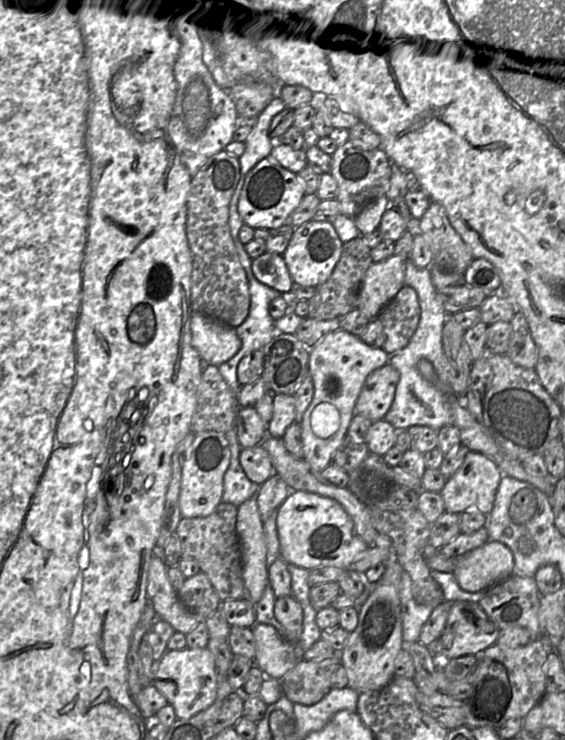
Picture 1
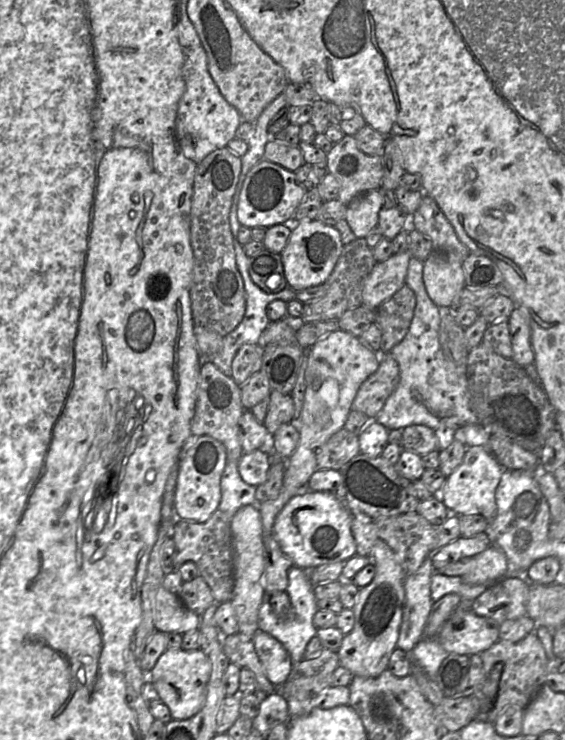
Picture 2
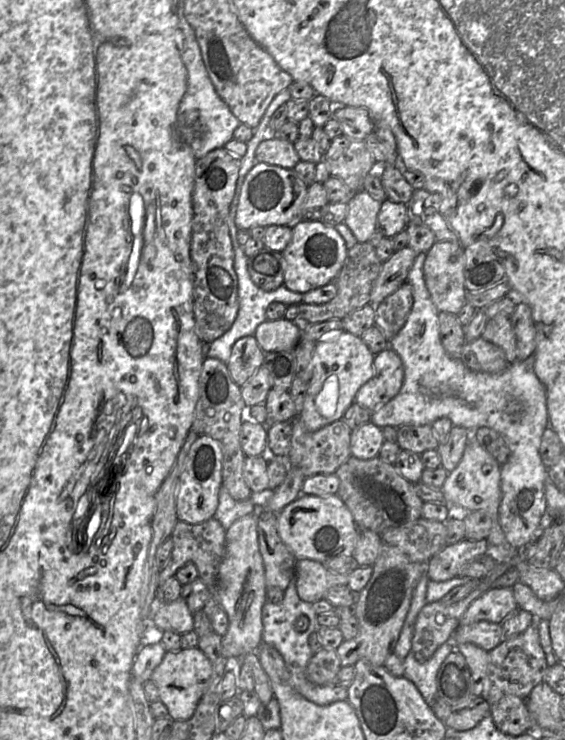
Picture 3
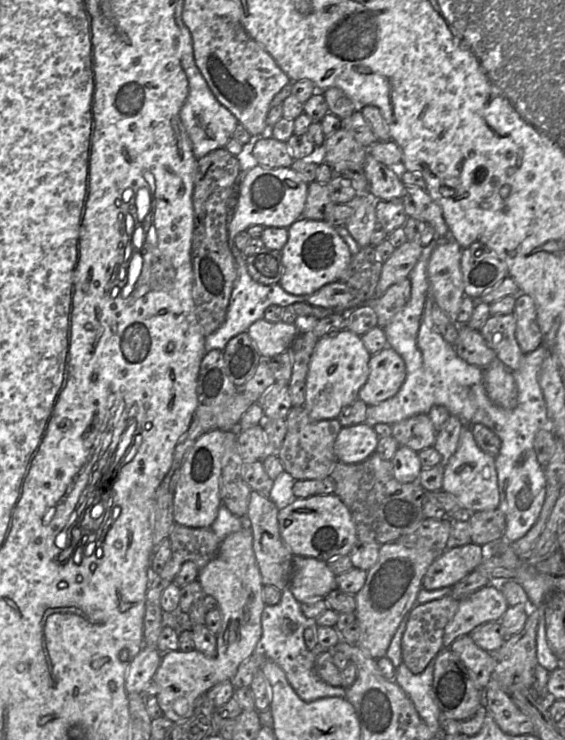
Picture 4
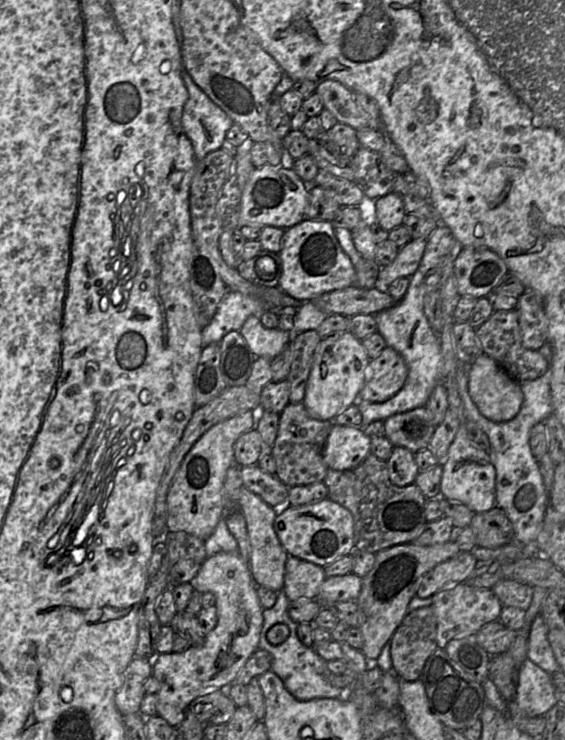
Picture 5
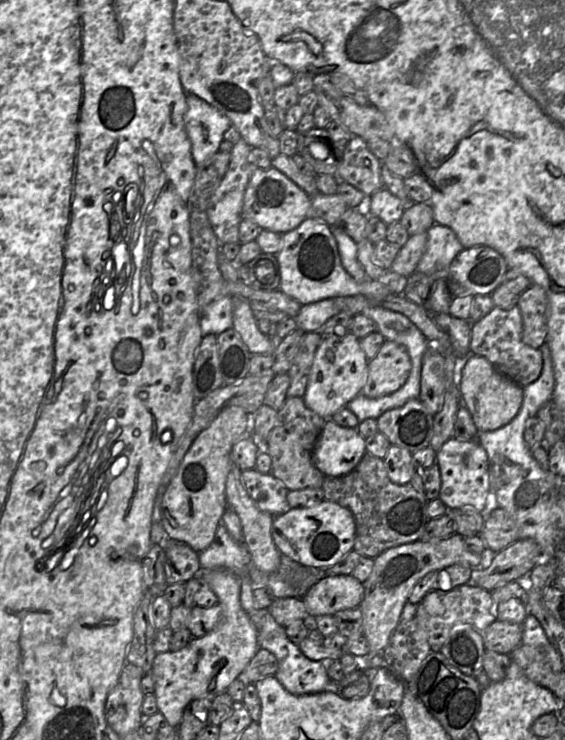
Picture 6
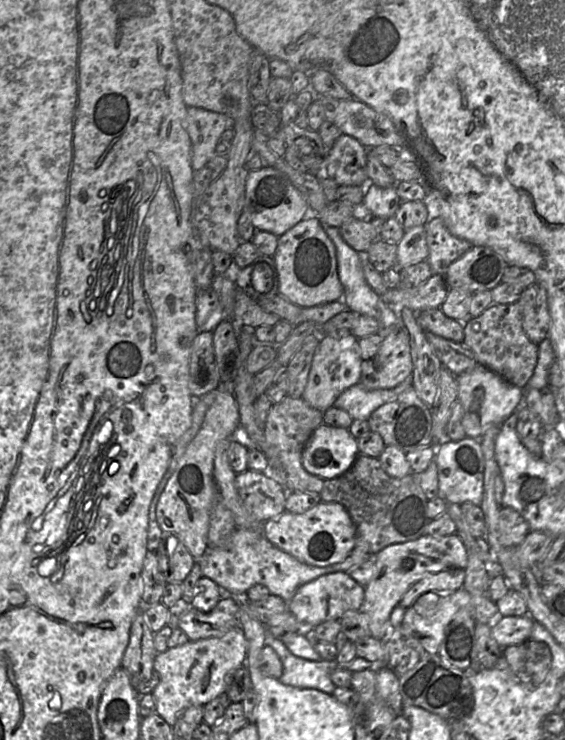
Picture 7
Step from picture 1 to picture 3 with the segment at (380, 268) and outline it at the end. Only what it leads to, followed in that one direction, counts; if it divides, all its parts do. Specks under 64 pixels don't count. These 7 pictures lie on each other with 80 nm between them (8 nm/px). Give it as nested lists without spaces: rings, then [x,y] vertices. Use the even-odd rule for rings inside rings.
[[[406,246],[395,251],[391,258],[383,262],[371,291],[370,304],[378,305],[403,283],[407,282],[416,255],[418,254],[412,248]]]

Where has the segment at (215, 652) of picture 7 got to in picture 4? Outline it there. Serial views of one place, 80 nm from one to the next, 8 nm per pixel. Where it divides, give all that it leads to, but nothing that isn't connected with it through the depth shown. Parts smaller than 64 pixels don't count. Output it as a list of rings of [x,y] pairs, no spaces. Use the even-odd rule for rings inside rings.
[[[248,526],[223,539],[215,557],[200,569],[197,580],[205,595],[217,601],[222,621],[216,634],[217,651],[214,657],[207,657],[195,649],[162,654],[161,663],[153,677],[158,685],[156,698],[163,716],[174,724],[191,717],[198,697],[218,683],[231,680],[238,667],[260,651],[262,612],[266,604],[262,593],[264,585],[253,551],[253,535]]]

